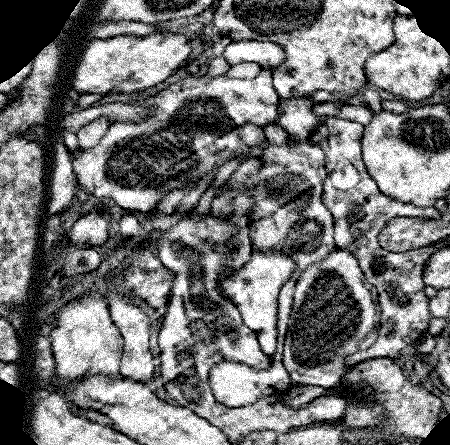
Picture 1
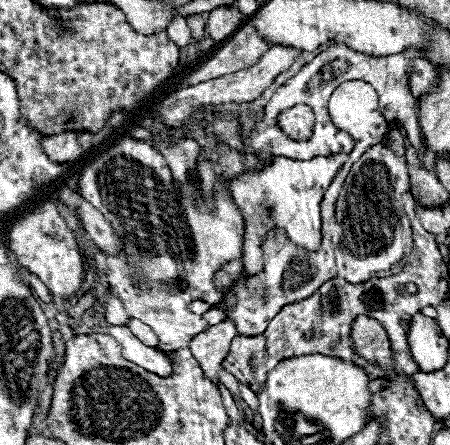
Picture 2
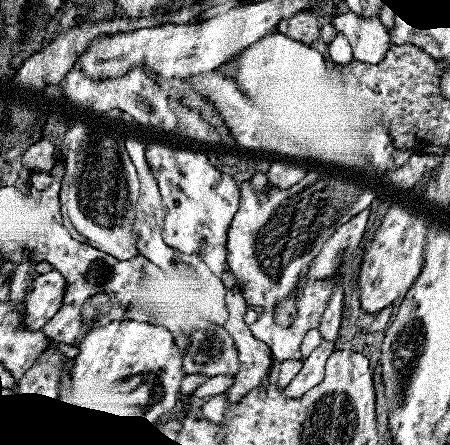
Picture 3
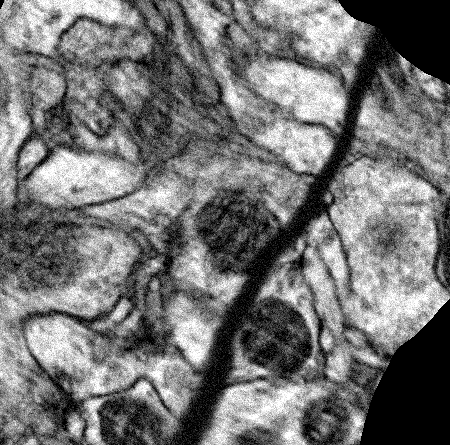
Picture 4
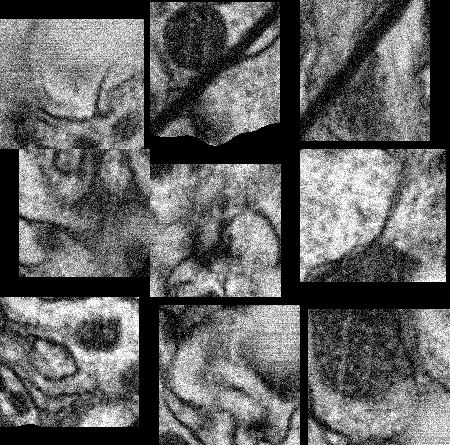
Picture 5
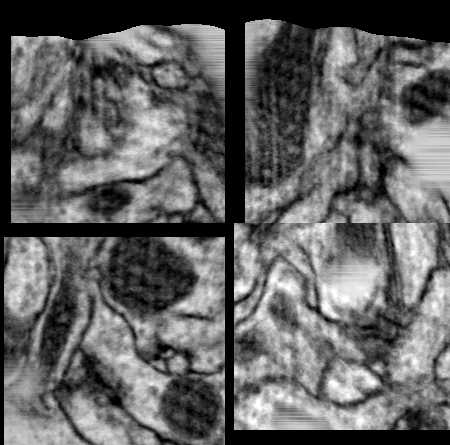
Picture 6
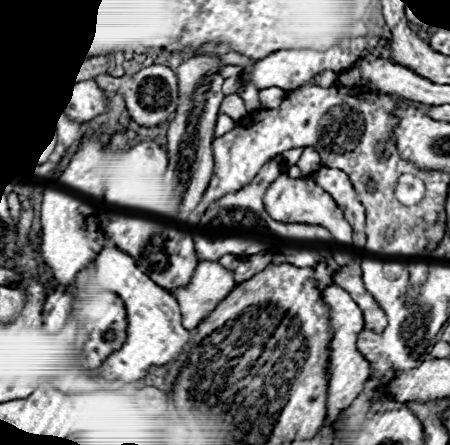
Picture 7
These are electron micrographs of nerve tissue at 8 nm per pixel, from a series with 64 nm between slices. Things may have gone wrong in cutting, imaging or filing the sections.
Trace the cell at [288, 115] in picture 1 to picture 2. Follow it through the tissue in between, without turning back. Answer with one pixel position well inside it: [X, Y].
[210, 347]

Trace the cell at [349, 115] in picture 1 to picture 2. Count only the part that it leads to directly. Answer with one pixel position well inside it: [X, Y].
[249, 398]

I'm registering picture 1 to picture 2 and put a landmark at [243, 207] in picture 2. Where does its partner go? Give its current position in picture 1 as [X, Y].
[220, 232]

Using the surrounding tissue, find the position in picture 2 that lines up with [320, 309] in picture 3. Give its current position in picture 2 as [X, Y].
[124, 296]

